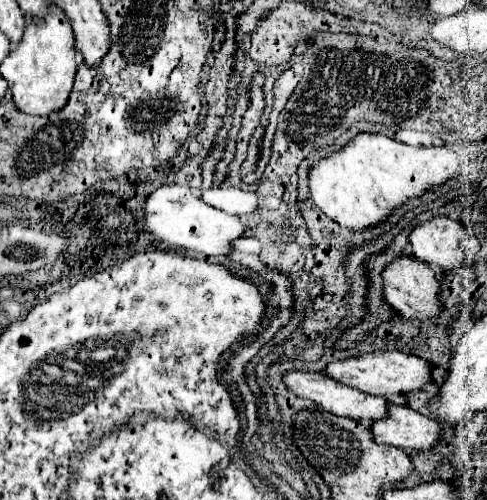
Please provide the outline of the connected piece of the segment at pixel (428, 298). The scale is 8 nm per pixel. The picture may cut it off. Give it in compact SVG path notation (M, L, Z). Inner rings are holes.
M400 255L398 261L392 261L390 265L384 267L382 281L384 281L384 299L404 317L424 321L424 319L436 317L440 313L440 301L438 301L440 283L438 283L434 271L428 267L428 263L424 263L412 255Z

